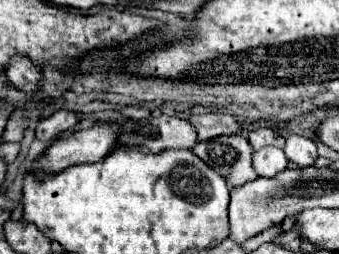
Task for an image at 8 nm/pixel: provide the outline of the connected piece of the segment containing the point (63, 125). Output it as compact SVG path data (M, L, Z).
M59 110L49 118L43 118L37 122L35 126L35 138L43 140L43 142L51 142L53 138L57 138L59 134L63 134L65 130L73 128L77 124L77 116L69 110Z

